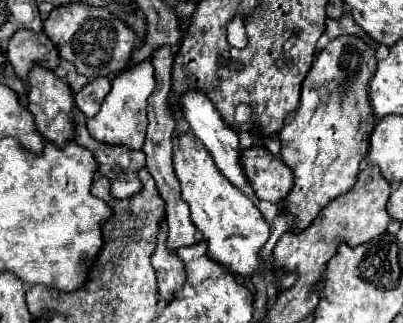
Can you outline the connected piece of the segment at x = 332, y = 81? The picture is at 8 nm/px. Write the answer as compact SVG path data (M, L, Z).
M336 37L322 49L306 79L302 81L300 107L278 133L282 141L282 161L294 171L292 193L284 199L288 213L296 217L294 227L306 229L314 217L334 199L346 195L354 185L360 163L368 153L370 133L376 125L368 101L368 83L376 71L374 49L360 37Z

